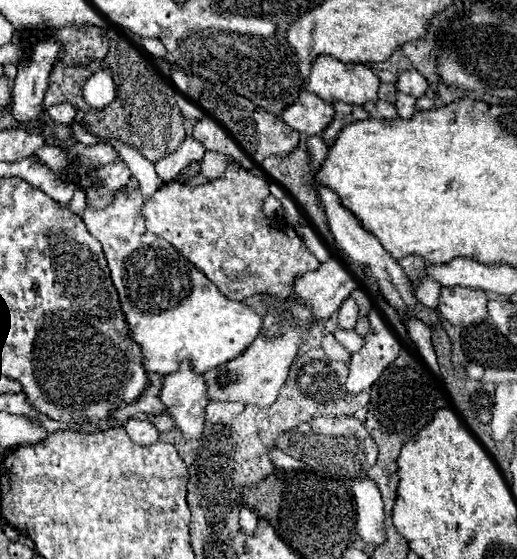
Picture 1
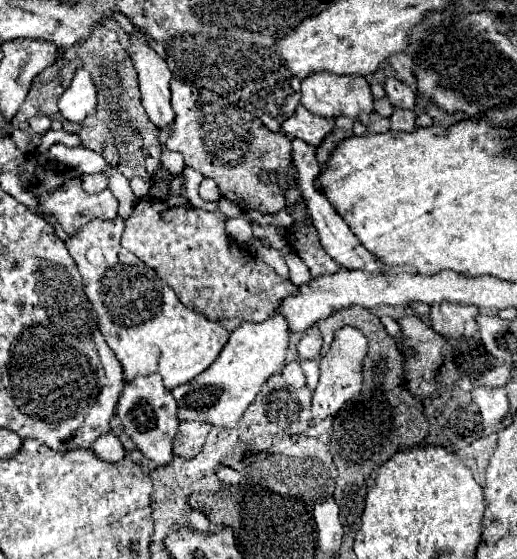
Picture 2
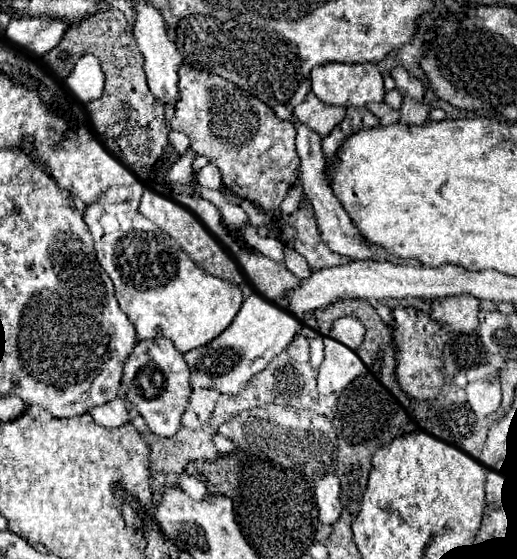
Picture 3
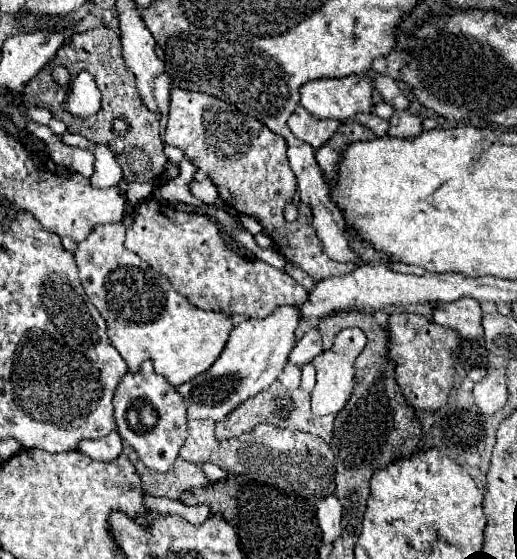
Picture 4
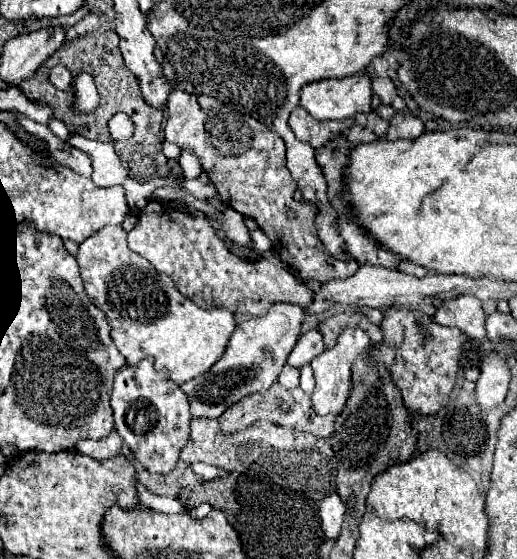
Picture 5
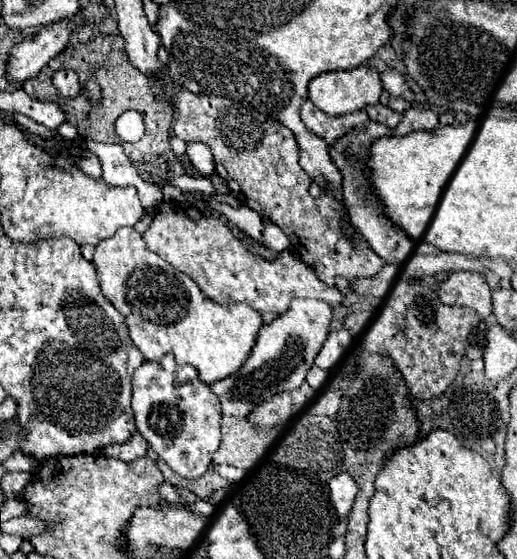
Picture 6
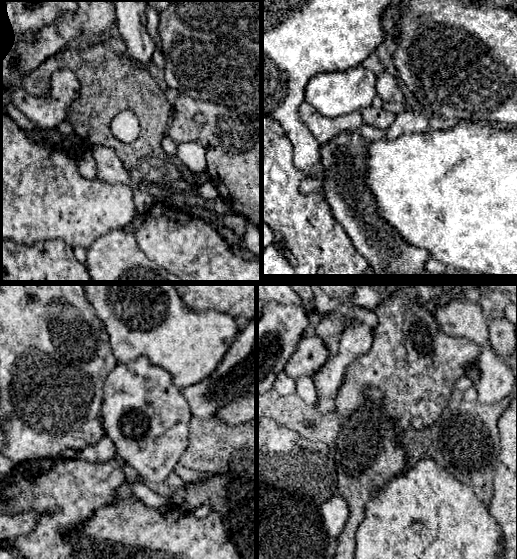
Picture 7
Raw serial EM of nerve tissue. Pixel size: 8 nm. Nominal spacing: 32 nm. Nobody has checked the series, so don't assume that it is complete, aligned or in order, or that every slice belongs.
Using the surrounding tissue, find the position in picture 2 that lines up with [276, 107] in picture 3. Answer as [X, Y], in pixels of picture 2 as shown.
[267, 121]

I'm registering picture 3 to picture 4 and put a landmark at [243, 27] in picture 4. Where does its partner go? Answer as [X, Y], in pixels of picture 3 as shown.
[258, 10]

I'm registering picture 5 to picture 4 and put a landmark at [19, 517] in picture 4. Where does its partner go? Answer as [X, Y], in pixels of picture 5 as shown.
[19, 517]

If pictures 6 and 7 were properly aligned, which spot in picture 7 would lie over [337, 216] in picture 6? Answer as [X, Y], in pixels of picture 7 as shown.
[323, 214]

